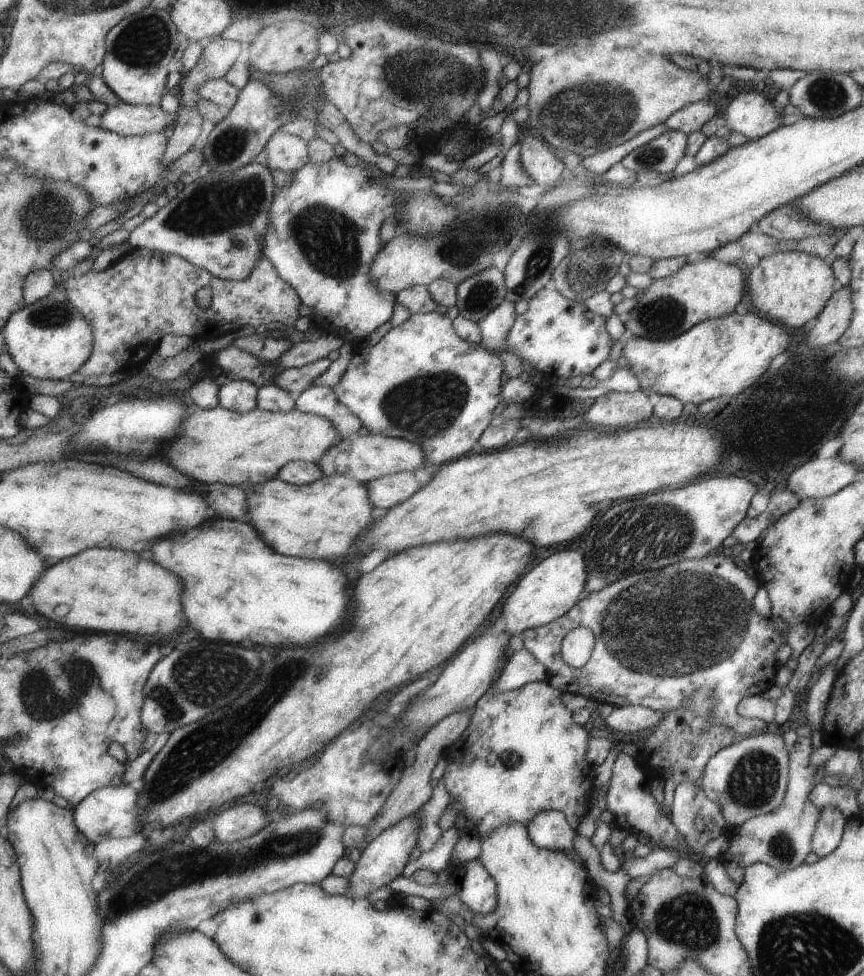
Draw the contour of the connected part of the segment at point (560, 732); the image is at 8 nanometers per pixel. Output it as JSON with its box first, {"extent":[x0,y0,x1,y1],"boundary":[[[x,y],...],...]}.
{"extent":[443,681,594,839],"boundary":[[[548,681],[531,682],[525,684],[520,689],[514,689],[506,692],[496,692],[492,687],[480,697],[476,703],[473,717],[471,718],[468,728],[462,733],[462,736],[453,742],[448,748],[445,748],[443,757],[448,761],[445,773],[443,775],[446,790],[451,796],[451,806],[457,814],[456,827],[460,833],[467,829],[471,834],[478,835],[481,839],[490,836],[500,824],[510,824],[510,822],[518,822],[518,824],[528,824],[538,812],[542,810],[560,810],[562,814],[567,816],[570,826],[576,831],[582,818],[589,814],[592,807],[591,793],[594,787],[594,767],[588,766],[586,760],[586,752],[588,752],[588,744],[590,744],[590,734],[582,725],[576,724],[573,719],[573,712],[570,711],[562,702],[563,692],[554,688]]]}

